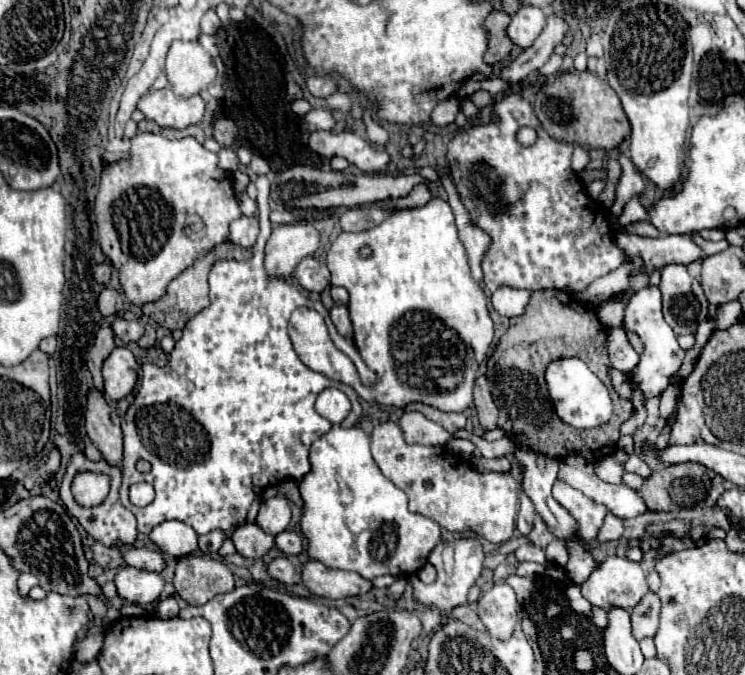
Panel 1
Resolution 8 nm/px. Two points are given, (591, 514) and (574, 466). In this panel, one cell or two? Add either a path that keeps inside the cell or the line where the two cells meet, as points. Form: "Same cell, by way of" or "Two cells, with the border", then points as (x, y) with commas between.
Two cells, with the border (558, 480), (564, 481), (571, 485), (571, 487), (582, 491), (595, 503), (604, 505), (608, 512)

